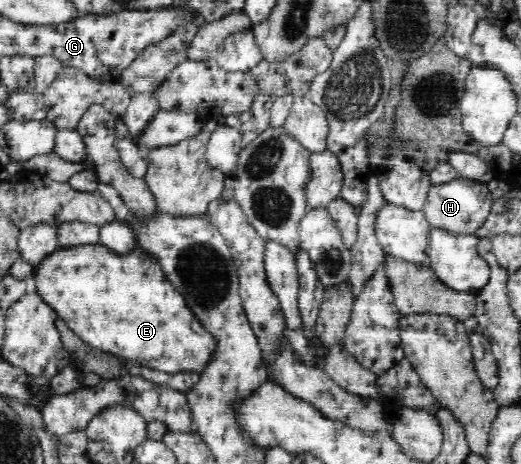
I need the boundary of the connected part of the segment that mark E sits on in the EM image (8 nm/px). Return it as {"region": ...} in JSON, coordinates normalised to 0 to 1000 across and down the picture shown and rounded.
{"region":[[[188,524],[182,530],[154,532],[134,537],[134,541],[107,541],[96,554],[79,563],[73,584],[75,608],[69,625],[86,644],[86,651],[94,653],[111,672],[113,683],[131,696],[131,705],[138,713],[154,722],[165,739],[171,739],[177,748],[188,748],[198,759],[215,761],[215,765],[234,765],[234,769],[257,778],[259,789],[274,787],[276,791],[309,800],[313,806],[380,806],[384,810],[401,795],[409,774],[417,769],[417,761],[422,756],[422,731],[380,688],[380,681],[369,670],[363,655],[357,653],[353,640],[349,640],[349,634],[319,601],[315,582],[303,567],[303,560],[292,550],[282,550],[276,541],[257,537],[242,550],[230,550]]]}

